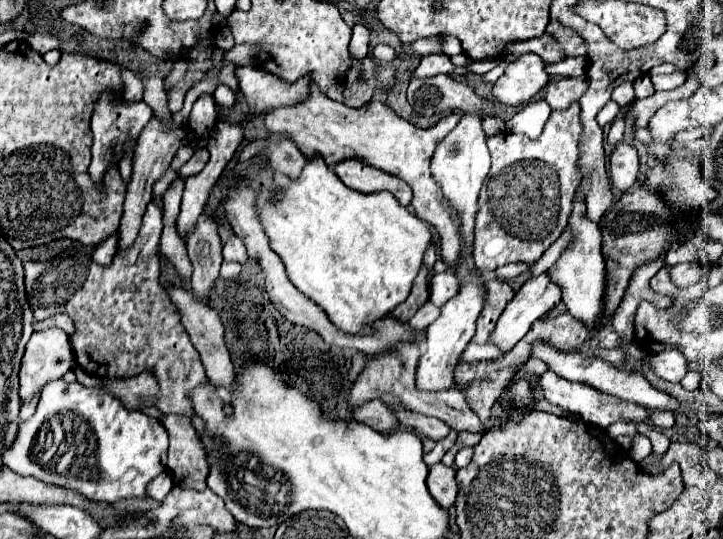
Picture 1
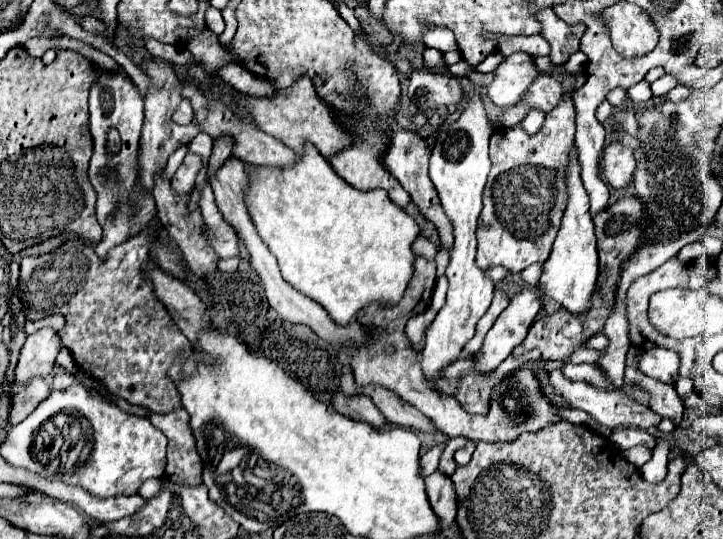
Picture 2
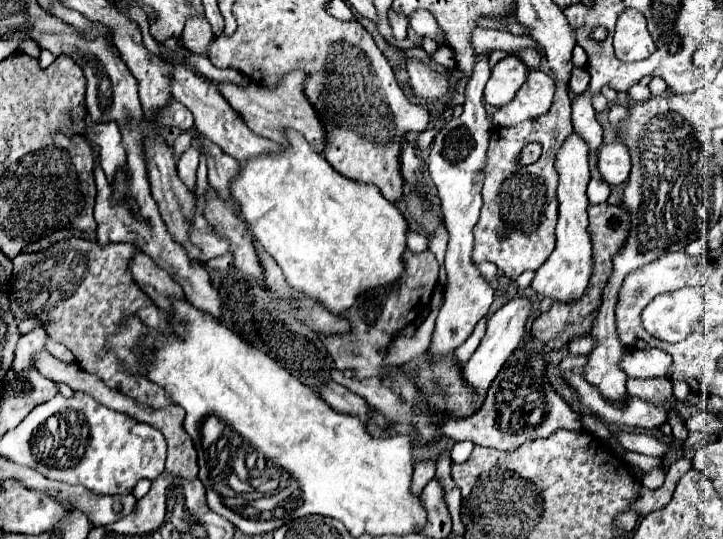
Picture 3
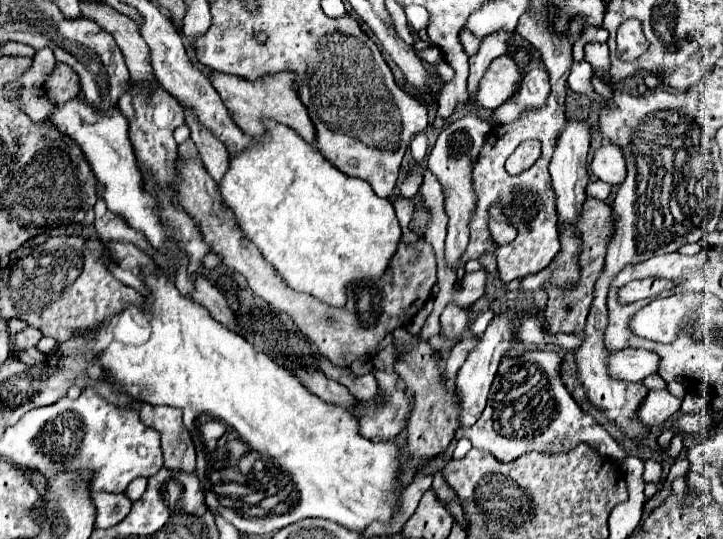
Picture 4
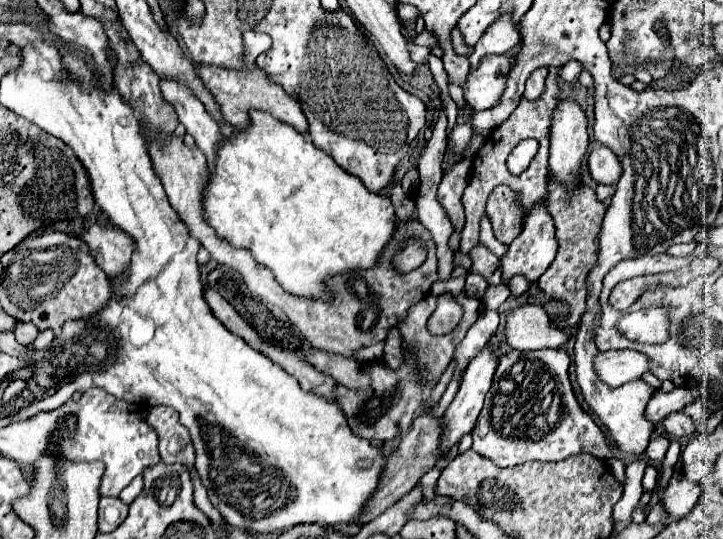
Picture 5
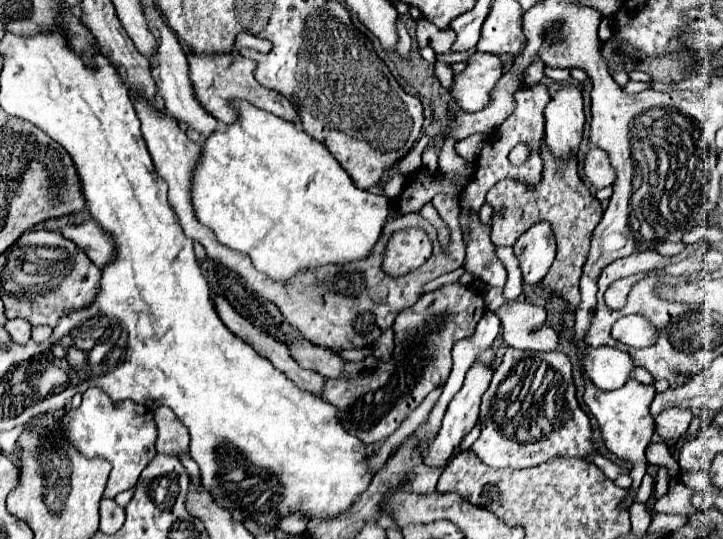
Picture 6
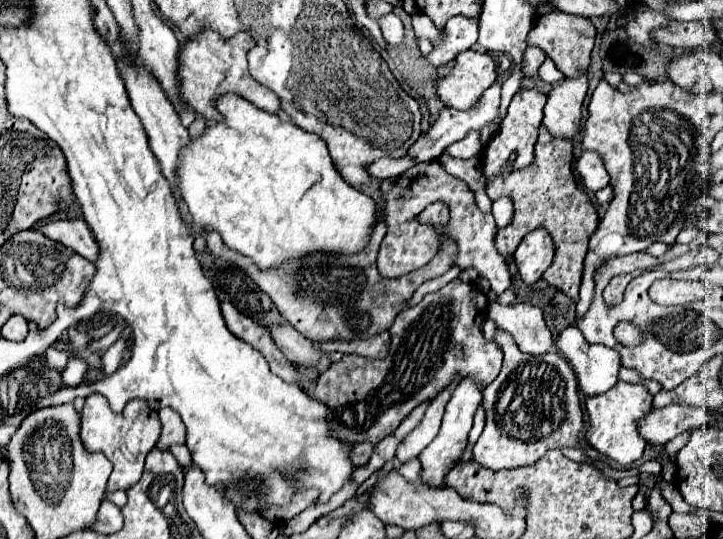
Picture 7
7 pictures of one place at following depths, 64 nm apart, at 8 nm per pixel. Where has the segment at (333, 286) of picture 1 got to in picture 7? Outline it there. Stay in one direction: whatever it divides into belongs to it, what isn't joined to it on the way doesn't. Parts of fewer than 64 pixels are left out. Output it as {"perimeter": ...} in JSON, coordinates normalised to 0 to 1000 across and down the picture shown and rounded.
{"perimeter":[[[310,174],[304,186],[302,186],[302,204],[310,212],[310,223],[307,226],[296,226],[290,230],[282,249],[271,260],[266,260],[260,271],[260,278],[254,275],[254,286],[249,293],[249,308],[246,308],[246,345],[249,345],[249,356],[252,356],[252,367],[254,375],[260,378],[260,390],[266,397],[266,412],[274,416],[274,419],[290,419],[296,423],[304,438],[307,438],[307,449],[349,479],[351,490],[360,497],[360,501],[373,501],[373,497],[387,497],[387,490],[393,486],[404,486],[404,482],[418,482],[420,475],[429,475],[429,471],[495,471],[501,468],[509,449],[512,449],[512,434],[526,404],[526,382],[520,371],[515,371],[512,364],[506,364],[503,356],[487,349],[476,330],[473,323],[467,319],[465,304],[459,301],[456,286],[454,286],[454,275],[451,267],[443,260],[443,252],[437,249],[426,249],[420,245],[418,237],[412,237],[409,230],[404,230],[401,223],[387,223],[382,212],[373,212],[373,208],[365,208],[360,200],[354,200],[351,193],[346,193],[343,186],[337,182],[329,182],[326,174]]]}

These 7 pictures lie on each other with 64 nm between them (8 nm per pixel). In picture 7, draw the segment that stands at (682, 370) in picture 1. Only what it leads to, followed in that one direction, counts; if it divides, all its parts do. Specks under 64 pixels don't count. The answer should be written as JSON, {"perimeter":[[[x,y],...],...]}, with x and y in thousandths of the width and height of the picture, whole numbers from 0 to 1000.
{"perimeter":[[[788,605],[783,612],[777,612],[772,620],[772,631],[766,638],[766,646],[788,672],[791,686],[797,690],[797,701],[799,701],[799,712],[802,712],[802,724],[808,735],[822,735],[822,731],[833,731],[844,720],[849,720],[855,712],[855,694],[858,694],[858,683],[860,683],[860,668],[858,668],[858,657],[841,642],[833,642],[833,638],[813,638],[808,627],[805,627],[805,616],[797,609],[797,605]]]}

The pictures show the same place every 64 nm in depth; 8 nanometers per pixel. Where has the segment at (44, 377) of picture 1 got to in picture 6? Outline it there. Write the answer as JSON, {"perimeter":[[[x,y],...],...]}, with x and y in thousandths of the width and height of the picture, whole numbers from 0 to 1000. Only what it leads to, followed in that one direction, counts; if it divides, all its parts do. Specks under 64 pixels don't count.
{"perimeter":[[[28,590],[11,594],[8,612],[14,616],[14,623],[17,623],[17,631],[22,638],[36,638],[41,631],[41,623],[44,623],[44,601],[39,601],[36,594],[28,594]]]}

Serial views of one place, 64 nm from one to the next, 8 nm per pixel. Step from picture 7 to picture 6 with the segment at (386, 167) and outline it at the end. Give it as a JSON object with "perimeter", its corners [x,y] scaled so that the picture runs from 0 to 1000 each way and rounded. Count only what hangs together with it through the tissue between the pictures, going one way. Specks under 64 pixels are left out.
{"perimeter":[[[585,249],[578,260],[574,273],[566,282],[566,288],[560,288],[555,293],[544,310],[550,314],[556,323],[567,323],[582,314],[584,308],[584,284],[586,275],[595,263],[595,252]]]}

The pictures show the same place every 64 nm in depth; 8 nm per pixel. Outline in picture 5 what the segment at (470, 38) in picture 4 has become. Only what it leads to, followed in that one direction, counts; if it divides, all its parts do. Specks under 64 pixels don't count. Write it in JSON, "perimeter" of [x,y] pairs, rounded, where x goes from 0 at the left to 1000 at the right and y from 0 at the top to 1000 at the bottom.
{"perimeter":[[[631,56],[631,59],[625,59],[625,71],[628,71],[628,89],[631,89],[631,96],[633,96],[633,100],[642,100],[642,104],[650,104],[650,100],[653,100],[653,89],[656,89],[656,85],[645,82],[642,67],[639,67],[633,56]]]}

